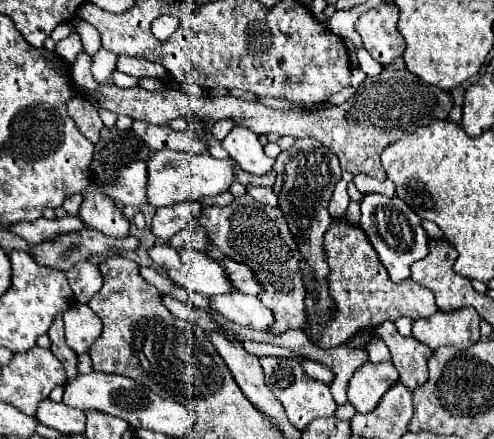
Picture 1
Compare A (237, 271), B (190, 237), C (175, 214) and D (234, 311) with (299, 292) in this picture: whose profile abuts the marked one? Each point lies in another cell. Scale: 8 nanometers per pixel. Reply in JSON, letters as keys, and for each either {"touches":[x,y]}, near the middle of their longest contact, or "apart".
{"A":{"touches":[248,268]},"B":{"touches":[206,234]},"C":{"touches":[199,214]},"D":{"touches":[269,309]}}

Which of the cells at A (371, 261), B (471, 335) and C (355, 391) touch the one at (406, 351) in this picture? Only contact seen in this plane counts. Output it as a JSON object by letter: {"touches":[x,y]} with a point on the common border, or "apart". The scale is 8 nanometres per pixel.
{"A":{"touches":[382,323]},"B":{"touches":[421,342]},"C":{"touches":[395,369]}}

